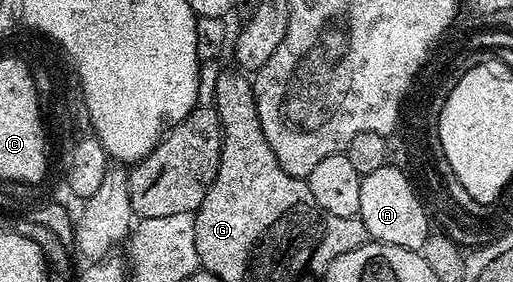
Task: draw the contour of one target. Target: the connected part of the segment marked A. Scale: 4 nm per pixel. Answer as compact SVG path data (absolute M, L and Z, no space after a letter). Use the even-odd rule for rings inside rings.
M386 164L377 167L377 171L362 174L361 183L361 207L358 217L365 223L365 231L372 242L393 247L405 247L406 249L422 250L429 232L429 213L421 200L412 180L397 167Z

